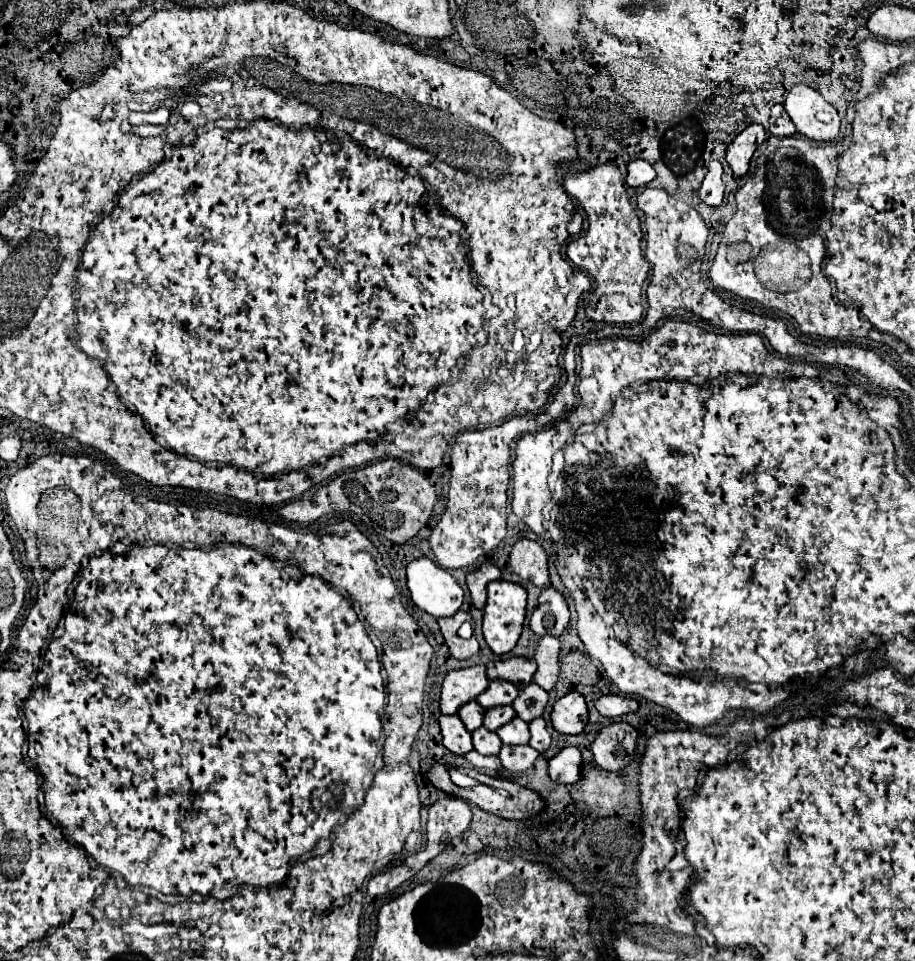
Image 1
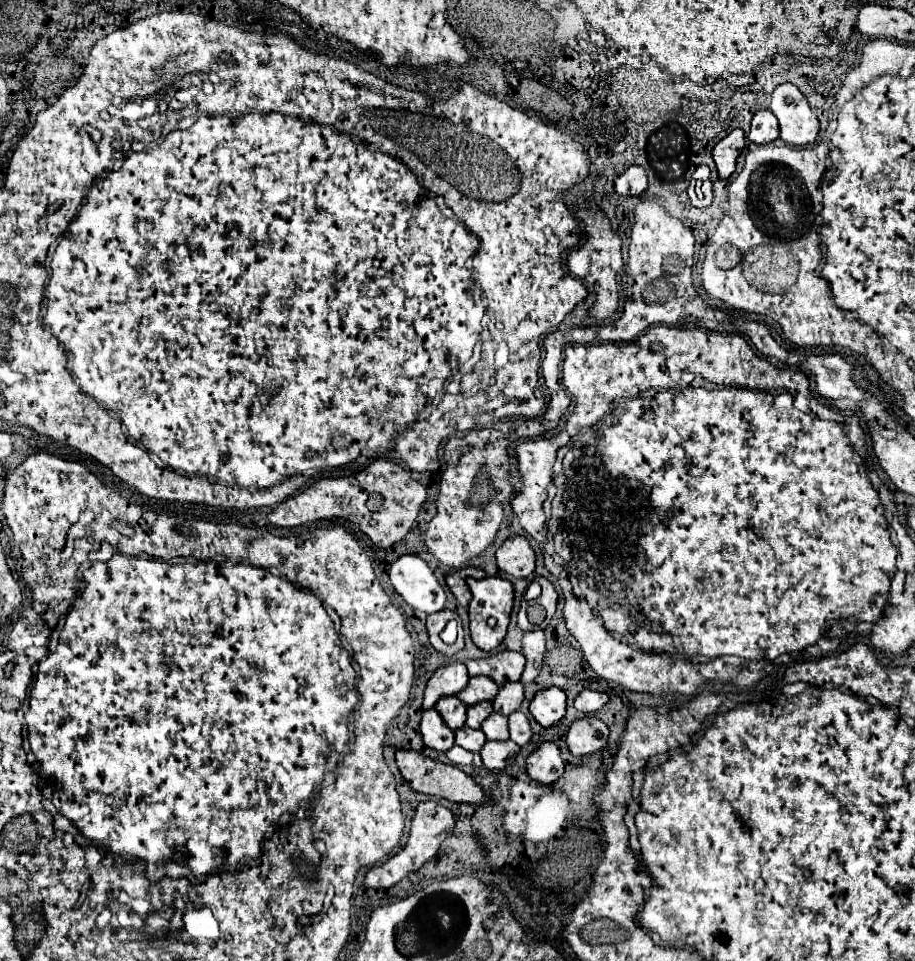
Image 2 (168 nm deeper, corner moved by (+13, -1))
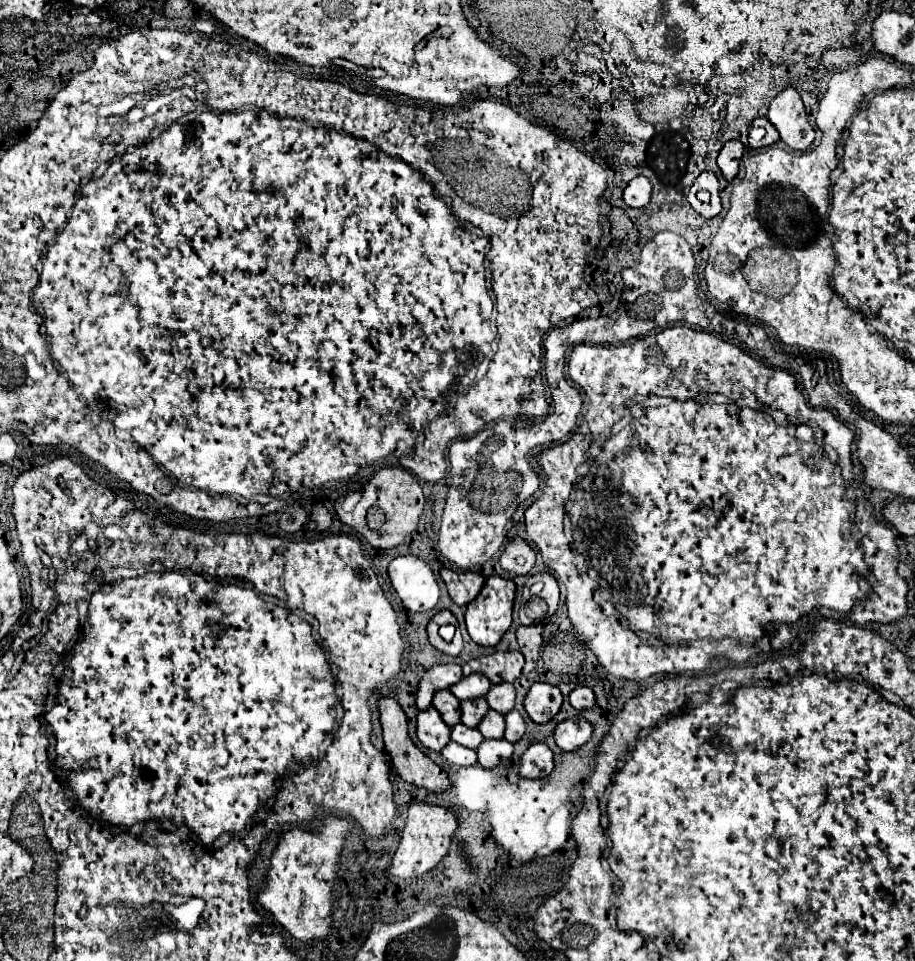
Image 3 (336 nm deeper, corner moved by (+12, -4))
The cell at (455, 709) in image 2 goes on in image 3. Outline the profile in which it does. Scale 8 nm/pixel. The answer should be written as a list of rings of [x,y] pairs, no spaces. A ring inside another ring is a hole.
[[[440,690],[434,694],[432,706],[440,712],[442,720],[452,728],[460,722],[460,702],[456,696],[450,694],[450,690]]]

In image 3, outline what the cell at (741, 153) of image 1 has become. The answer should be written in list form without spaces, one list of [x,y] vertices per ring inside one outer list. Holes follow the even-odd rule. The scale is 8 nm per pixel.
[[[730,140],[724,144],[724,148],[718,154],[718,166],[722,170],[722,176],[730,182],[736,178],[738,174],[738,166],[740,166],[740,158],[744,154],[744,146],[738,140]]]

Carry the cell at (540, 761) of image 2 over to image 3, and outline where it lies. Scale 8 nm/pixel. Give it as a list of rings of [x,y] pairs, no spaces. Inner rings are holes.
[[[530,744],[530,748],[520,756],[520,776],[522,778],[546,778],[554,770],[552,750],[546,744]]]

